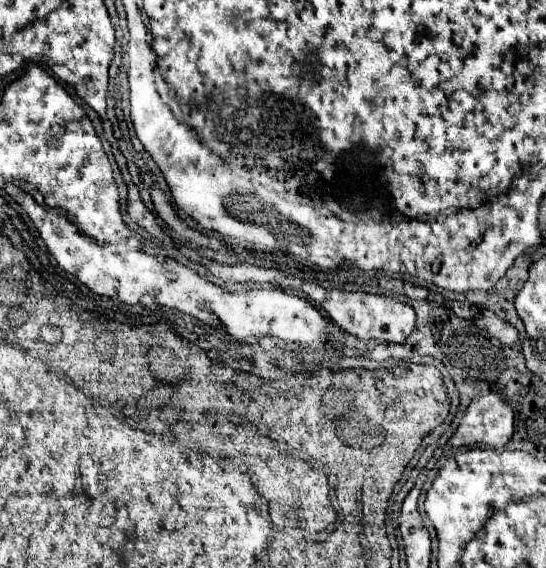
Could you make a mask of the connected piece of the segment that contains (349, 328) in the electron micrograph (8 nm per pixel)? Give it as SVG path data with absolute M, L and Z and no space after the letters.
M311 281L301 283L301 291L315 301L341 329L359 339L379 339L389 343L403 343L415 329L415 311L411 305L395 301L391 297L367 295L367 293L347 293L339 289L323 289Z

